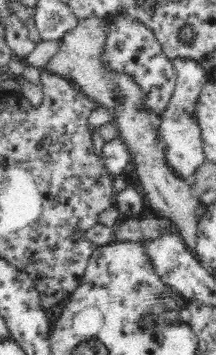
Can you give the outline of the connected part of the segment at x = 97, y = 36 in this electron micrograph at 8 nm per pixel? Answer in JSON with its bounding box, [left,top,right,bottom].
[47,16,200,252]

